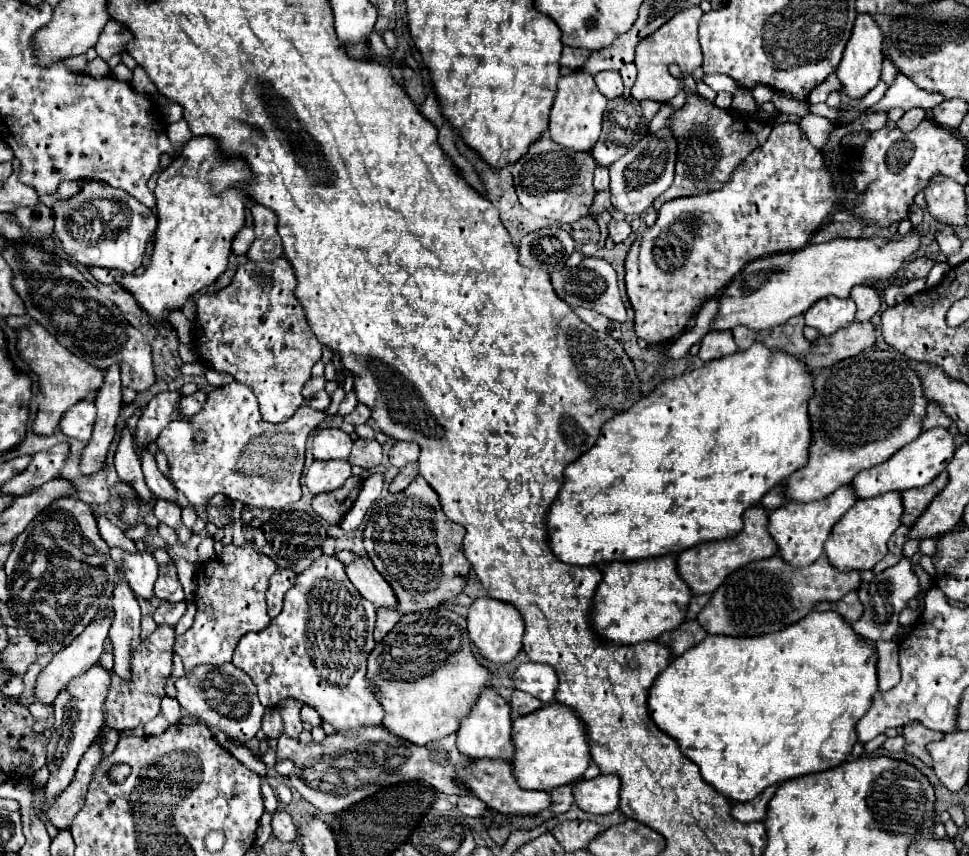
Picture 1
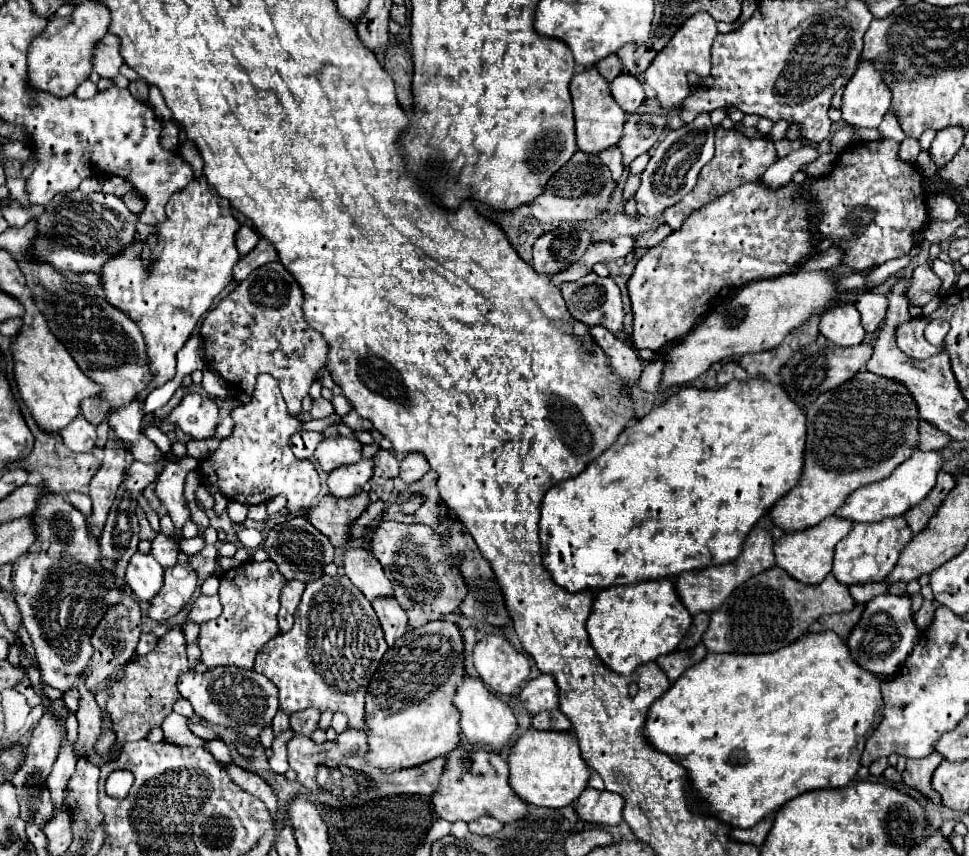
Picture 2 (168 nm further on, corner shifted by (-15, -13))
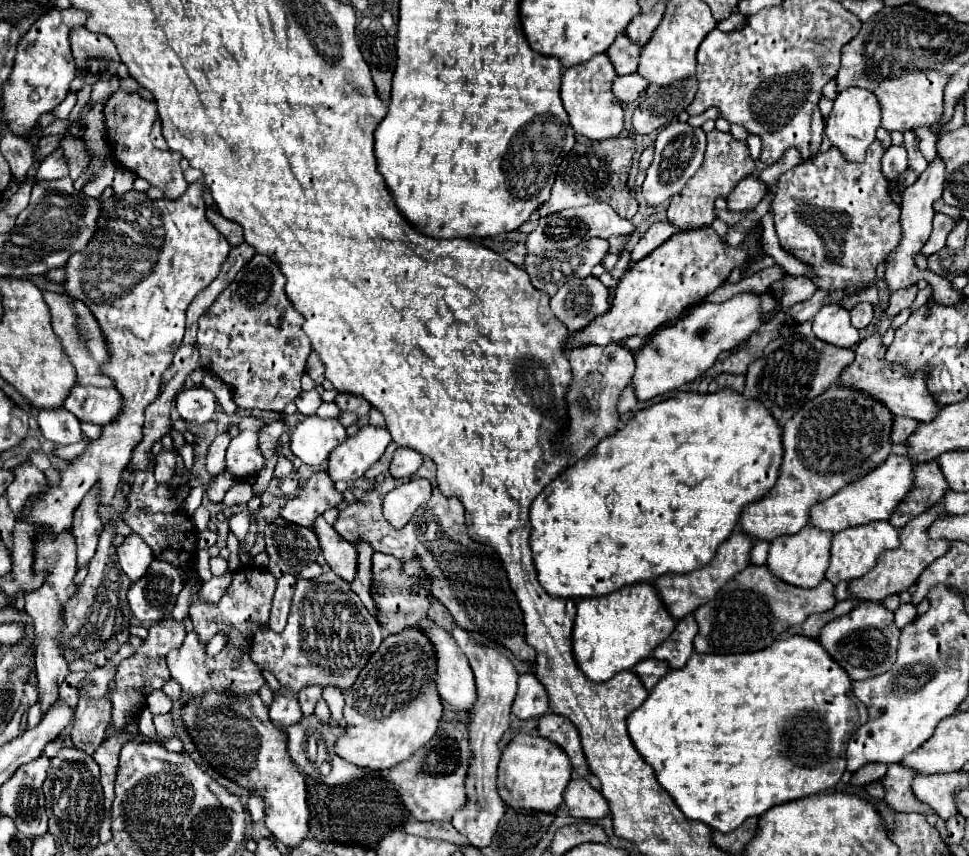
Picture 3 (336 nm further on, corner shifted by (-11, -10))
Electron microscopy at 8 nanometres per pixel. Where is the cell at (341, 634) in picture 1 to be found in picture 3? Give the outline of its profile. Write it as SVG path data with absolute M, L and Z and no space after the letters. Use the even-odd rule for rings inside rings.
M333 571L319 575L317 579L299 579L291 603L289 621L283 633L275 633L271 629L261 629L255 635L255 645L251 649L253 663L259 665L259 669L271 669L281 685L289 687L291 691L299 693L301 687L307 685L337 685L341 689L349 689L351 683L355 683L359 671L363 669L363 663L379 649L379 643L383 641L383 631L379 623L375 623L375 617L359 603L359 597L351 591L349 583L343 583Z

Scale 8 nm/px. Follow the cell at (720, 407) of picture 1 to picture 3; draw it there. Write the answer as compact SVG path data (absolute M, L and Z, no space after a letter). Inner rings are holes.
M717 391L717 393L677 393L671 399L659 401L643 411L637 411L623 429L615 431L607 439L603 439L595 449L589 451L583 459L571 463L571 467L565 467L565 471L559 473L557 479L553 479L531 503L529 509L529 521L531 521L531 551L533 561L537 567L539 583L553 595L561 599L585 599L585 597L601 597L609 595L625 585L635 583L647 583L657 579L665 573L689 573L703 565L707 565L715 557L715 547L731 535L733 527L739 521L739 515L747 503L763 499L767 491L775 485L775 479L779 475L779 467L783 461L783 445L781 445L781 429L777 427L775 419L765 407L759 407L755 399L747 399L743 395L731 395L729 391Z

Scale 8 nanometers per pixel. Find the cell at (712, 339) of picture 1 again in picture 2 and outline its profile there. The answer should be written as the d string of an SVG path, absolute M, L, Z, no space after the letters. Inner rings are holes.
M735 360L725 362L725 364L721 366L721 370L717 372L717 382L719 382L719 386L723 386L723 384L735 380L735 378L737 378L737 380L747 380L747 378L749 378L747 370L743 370L743 366L739 366Z

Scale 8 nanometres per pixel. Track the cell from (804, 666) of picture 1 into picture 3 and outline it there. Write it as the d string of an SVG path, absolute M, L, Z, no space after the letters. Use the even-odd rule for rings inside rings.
M793 635L785 641L775 641L769 647L755 653L739 653L739 655L693 653L689 661L685 663L685 667L669 671L651 689L645 703L627 717L627 731L629 731L629 737L633 739L635 749L643 757L643 761L655 769L655 777L659 785L673 797L675 805L683 811L687 819L703 821L705 825L709 825L711 829L719 833L731 833L745 819L759 817L775 805L833 789L837 781L841 779L841 775L845 773L847 741L853 735L853 731L857 731L857 727L863 723L863 713L865 713L863 703L859 703L859 699L851 691L851 679L847 679L847 673L827 655L827 651L823 651L821 643L815 639L807 639L805 635Z

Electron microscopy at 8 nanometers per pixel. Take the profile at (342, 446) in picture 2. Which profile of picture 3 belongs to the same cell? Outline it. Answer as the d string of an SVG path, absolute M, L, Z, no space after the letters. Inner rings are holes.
M317 415L305 417L293 431L289 431L289 447L303 463L319 467L329 453L347 439L345 427L337 419L321 419Z

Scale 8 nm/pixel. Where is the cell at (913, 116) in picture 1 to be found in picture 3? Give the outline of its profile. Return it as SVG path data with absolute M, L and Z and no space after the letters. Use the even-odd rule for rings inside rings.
M891 145L883 155L883 175L891 181L897 181L897 177L907 169L907 151L905 147Z

